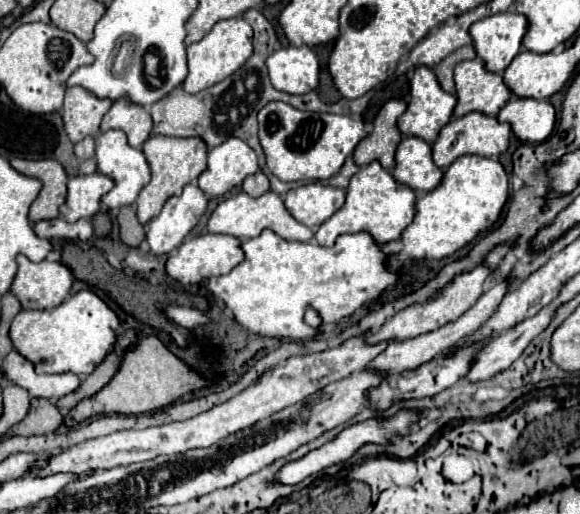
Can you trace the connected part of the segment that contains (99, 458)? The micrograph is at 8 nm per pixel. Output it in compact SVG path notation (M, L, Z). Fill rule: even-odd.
M367 334L355 336L345 340L341 346L323 350L317 354L307 354L307 356L291 356L287 362L275 366L273 370L263 372L249 388L245 388L241 394L235 398L213 406L211 410L183 420L183 422L171 422L163 426L153 426L145 430L121 430L113 432L103 438L93 438L83 444L77 444L73 448L63 450L63 458L59 462L51 462L47 470L35 470L35 476L39 474L57 474L57 472L75 472L81 474L83 470L109 470L115 466L127 466L133 462L143 462L151 460L159 454L177 454L183 450L193 450L193 448L207 448L219 438L227 438L229 434L235 434L235 430L243 430L243 426L253 426L259 422L259 418L269 418L271 414L283 410L283 406L293 406L295 402L301 402L309 394L315 394L323 386L343 380L351 376L353 372L363 370L375 356L379 356L389 342L379 342L379 344L367 344Z

